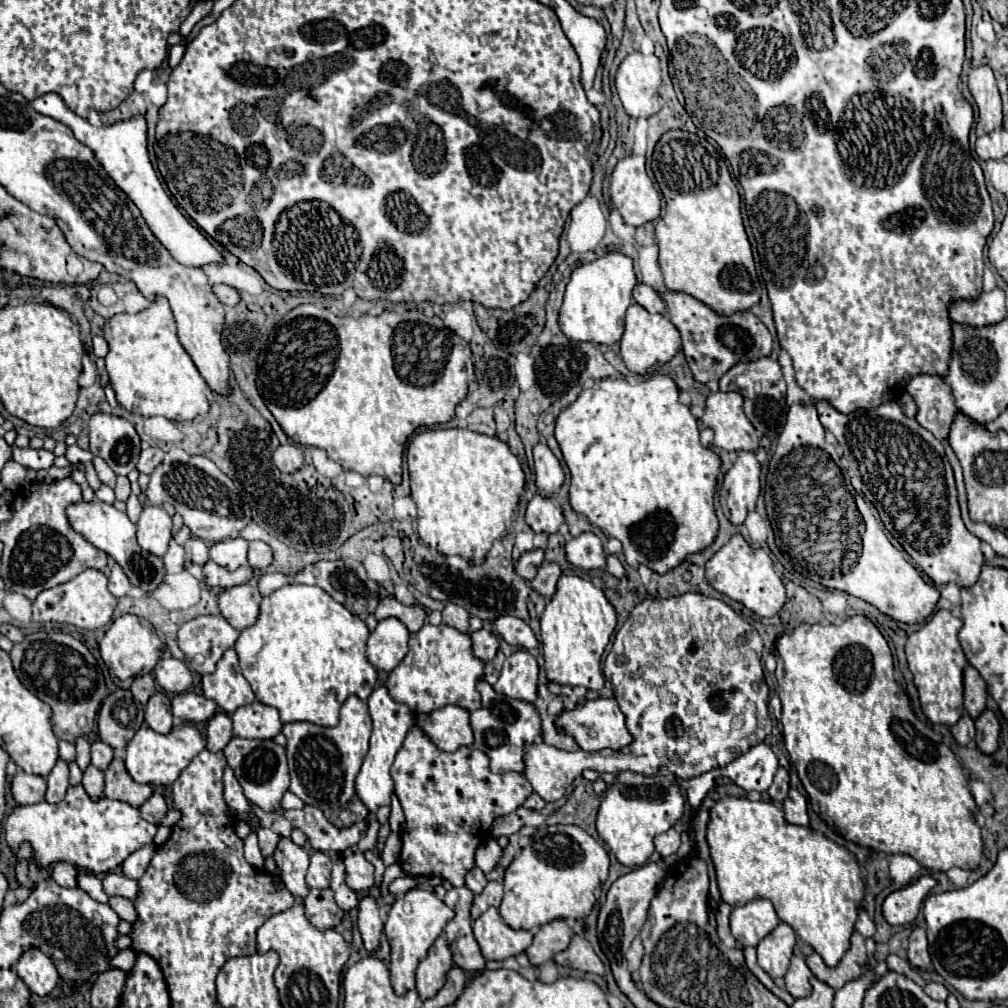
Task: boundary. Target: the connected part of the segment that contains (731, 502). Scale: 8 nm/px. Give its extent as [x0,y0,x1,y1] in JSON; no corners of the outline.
[720,452,760,524]

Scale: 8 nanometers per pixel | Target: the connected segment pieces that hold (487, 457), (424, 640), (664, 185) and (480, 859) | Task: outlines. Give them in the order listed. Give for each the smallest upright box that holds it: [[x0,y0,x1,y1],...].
[[406,428,524,560],[384,622,484,716],[652,130,760,316],[474,838,502,872]]

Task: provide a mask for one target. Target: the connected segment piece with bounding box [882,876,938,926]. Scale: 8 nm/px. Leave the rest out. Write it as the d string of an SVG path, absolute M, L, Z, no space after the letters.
M920 876L908 886L894 890L892 894L886 896L882 902L882 916L888 924L898 926L898 924L910 924L920 910L922 900L928 896L928 892L936 886L938 882L932 876Z

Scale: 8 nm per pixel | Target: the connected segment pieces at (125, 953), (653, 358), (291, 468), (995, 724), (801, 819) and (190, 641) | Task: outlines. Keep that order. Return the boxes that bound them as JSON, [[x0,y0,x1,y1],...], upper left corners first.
[[112,948,136,972],[620,304,682,374],[272,444,304,472],[976,710,1000,754],[782,790,810,826],[178,616,238,674]]

